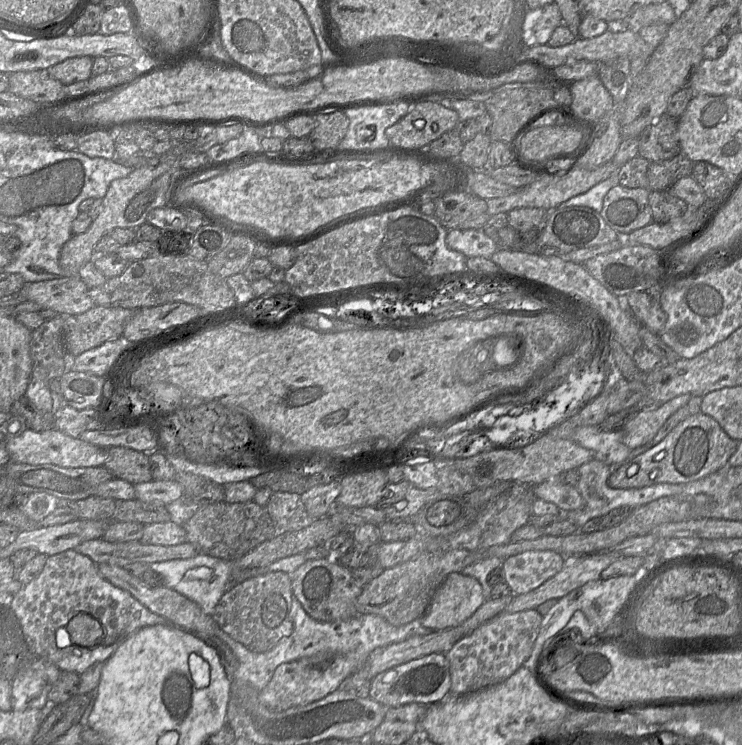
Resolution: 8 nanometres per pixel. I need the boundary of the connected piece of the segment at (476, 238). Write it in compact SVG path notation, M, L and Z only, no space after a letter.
M483 229L447 230L446 244L449 248L468 257L491 258L498 250L496 243Z

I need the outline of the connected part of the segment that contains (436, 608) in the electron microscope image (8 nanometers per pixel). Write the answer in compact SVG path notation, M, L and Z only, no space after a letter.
M452 572L435 590L421 623L432 631L456 627L484 602L482 587L474 577Z

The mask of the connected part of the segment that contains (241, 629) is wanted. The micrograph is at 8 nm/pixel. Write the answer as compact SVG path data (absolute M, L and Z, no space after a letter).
M276 571L234 583L220 598L212 617L221 630L249 650L270 651L293 632L291 576Z

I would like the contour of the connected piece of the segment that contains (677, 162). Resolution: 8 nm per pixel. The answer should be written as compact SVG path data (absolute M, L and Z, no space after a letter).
M682 152L668 160L650 162L648 189L668 190L680 178L691 175L692 169L693 161Z

